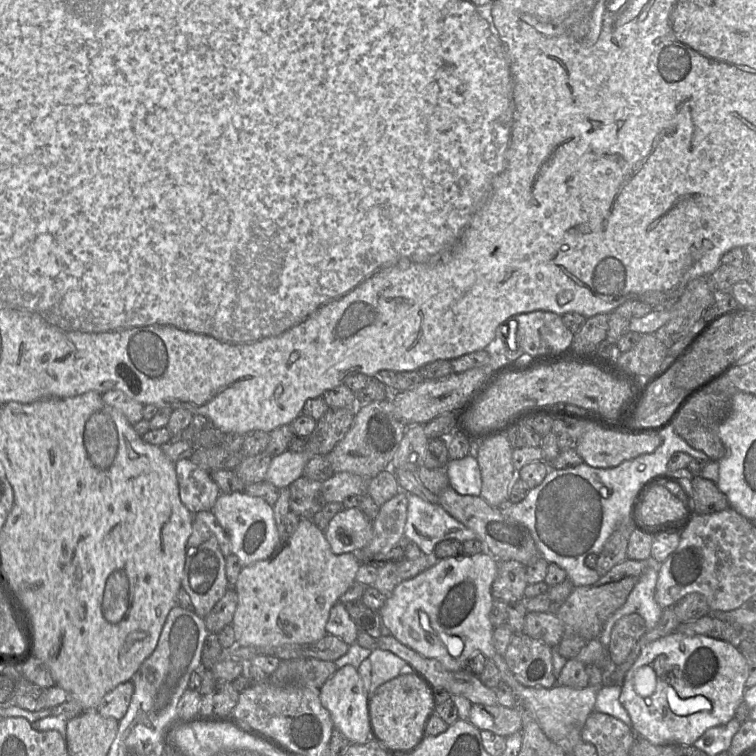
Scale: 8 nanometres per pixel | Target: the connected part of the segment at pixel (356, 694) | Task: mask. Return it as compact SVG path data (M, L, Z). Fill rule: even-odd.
M353 666L338 668L320 688L319 698L331 716L334 729L340 731L350 743L364 744L372 738L368 698L364 695L361 678Z

